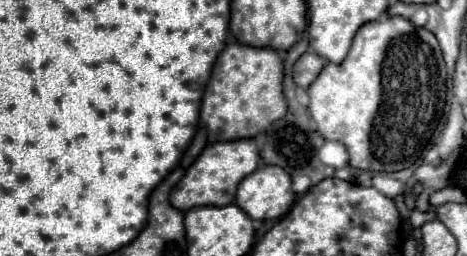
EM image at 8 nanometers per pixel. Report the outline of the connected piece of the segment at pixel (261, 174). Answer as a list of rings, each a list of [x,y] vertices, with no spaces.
[[[261,165],[255,173],[247,175],[237,189],[235,203],[251,219],[277,219],[283,217],[295,201],[291,177],[279,165]]]

